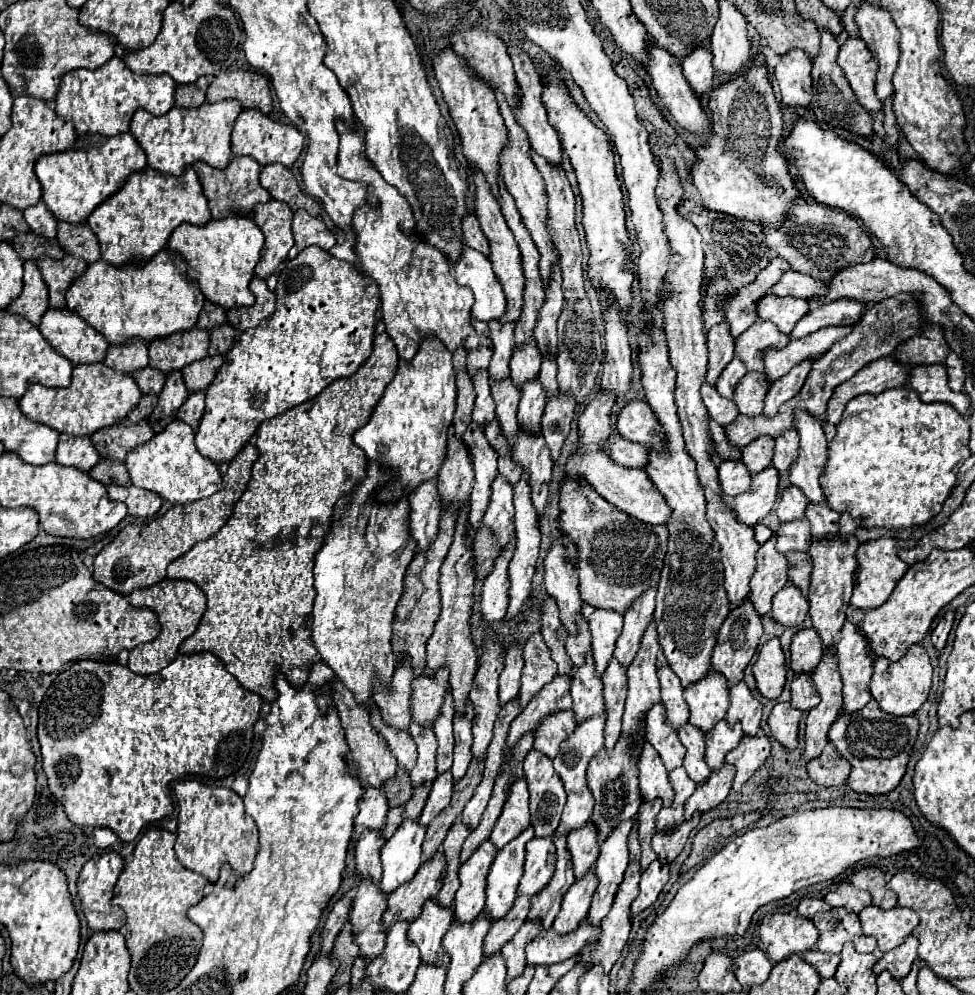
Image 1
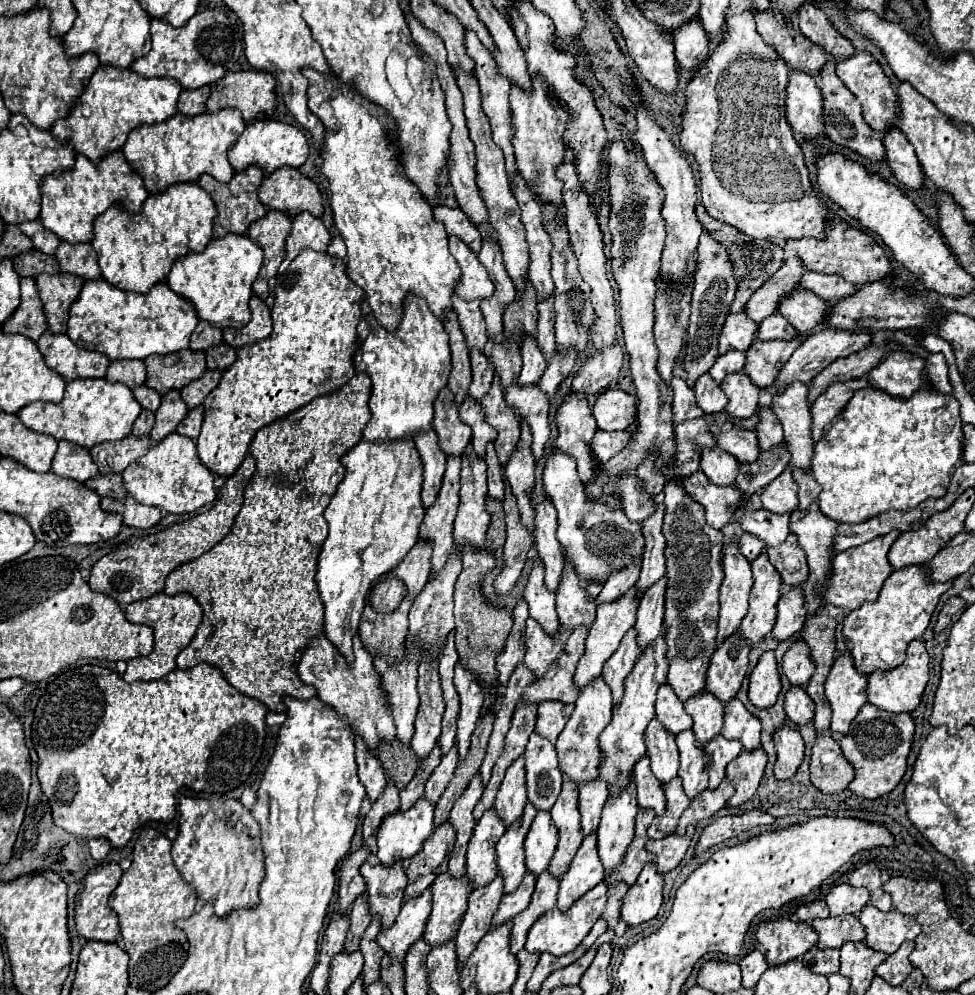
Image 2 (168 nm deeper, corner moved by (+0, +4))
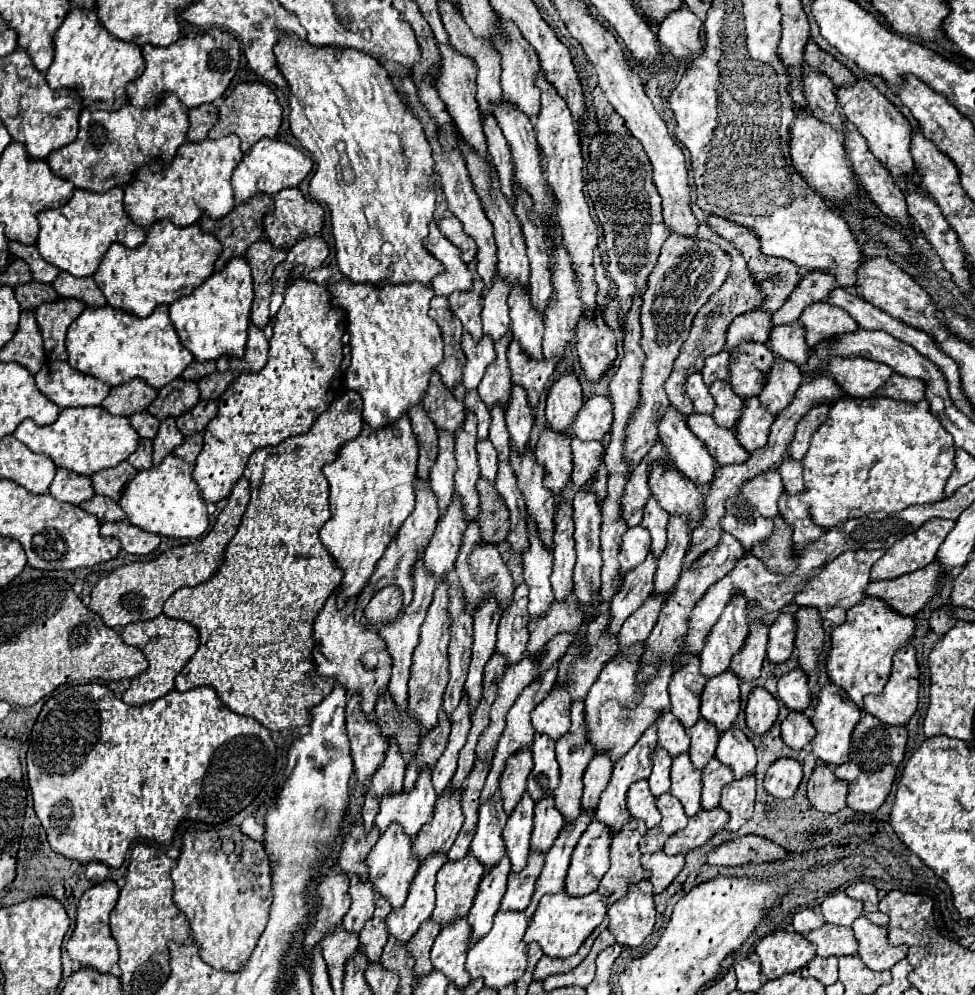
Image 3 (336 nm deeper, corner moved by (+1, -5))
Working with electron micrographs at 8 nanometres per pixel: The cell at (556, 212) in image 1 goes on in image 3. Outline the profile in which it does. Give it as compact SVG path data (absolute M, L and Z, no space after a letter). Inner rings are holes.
M501 21L501 27L509 33L509 41L507 43L499 43L497 45L497 51L501 55L501 67L503 67L503 73L501 73L501 87L503 87L503 99L513 105L515 109L521 109L527 117L537 117L539 113L539 87L535 85L537 81L537 75L541 71L541 65L539 65L539 59L537 59L537 53L535 49L523 39L523 35L519 33L519 29L511 23L511 21Z

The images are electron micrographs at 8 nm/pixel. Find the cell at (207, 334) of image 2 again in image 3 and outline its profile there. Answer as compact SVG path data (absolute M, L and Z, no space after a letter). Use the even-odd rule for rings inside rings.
M193 361L193 365L189 365L189 369L183 371L183 377L185 377L185 379L195 379L195 381L199 381L203 375L213 373L213 371L215 371L215 361L205 361L205 363Z

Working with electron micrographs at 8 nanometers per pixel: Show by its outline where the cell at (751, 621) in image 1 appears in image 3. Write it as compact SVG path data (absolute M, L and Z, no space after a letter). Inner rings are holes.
M719 673L705 683L701 693L701 717L711 721L719 731L733 725L739 713L739 681L735 673Z

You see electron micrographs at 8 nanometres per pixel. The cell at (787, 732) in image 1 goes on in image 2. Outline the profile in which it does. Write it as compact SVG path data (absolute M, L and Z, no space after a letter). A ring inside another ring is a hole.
M786 722L786 726L778 728L774 734L774 744L778 752L778 760L774 764L776 780L788 780L796 774L798 766L804 758L804 740L796 728Z

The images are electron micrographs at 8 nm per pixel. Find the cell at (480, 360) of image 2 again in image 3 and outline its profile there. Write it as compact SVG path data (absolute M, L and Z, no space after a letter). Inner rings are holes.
M463 331L463 351L467 355L463 385L465 389L471 391L471 389L477 389L477 383L481 383L485 369L495 361L493 341L489 337L483 337L481 341L473 341L473 337L467 331Z

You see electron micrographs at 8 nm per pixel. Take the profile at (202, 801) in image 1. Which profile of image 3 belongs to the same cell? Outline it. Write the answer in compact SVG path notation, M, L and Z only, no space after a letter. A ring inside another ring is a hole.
M237 825L209 827L209 829L187 829L183 833L183 847L177 865L171 869L171 879L175 885L173 901L187 915L193 931L193 939L201 947L201 957L215 969L237 971L251 955L257 939L265 931L269 919L269 905L273 901L271 893L271 867L265 849L259 841L241 833Z

